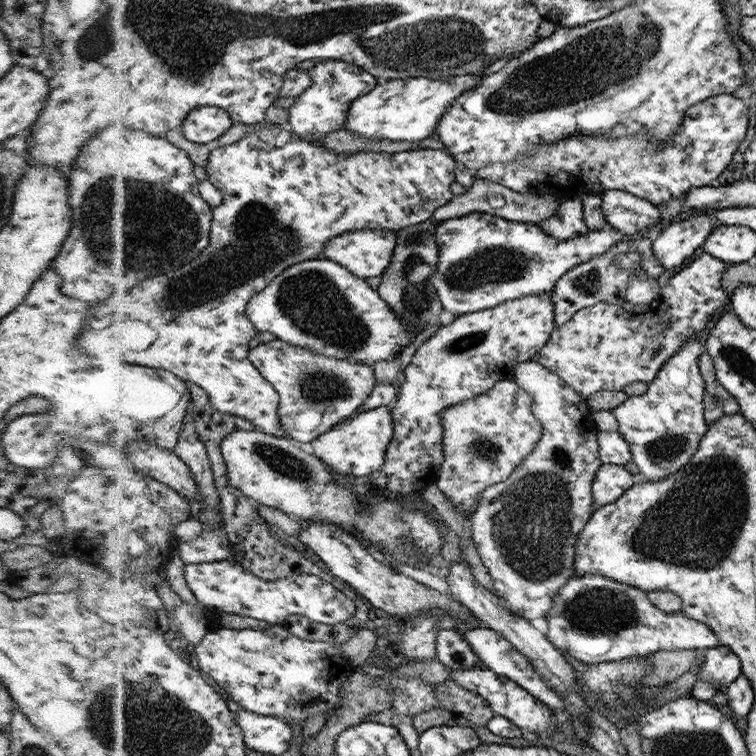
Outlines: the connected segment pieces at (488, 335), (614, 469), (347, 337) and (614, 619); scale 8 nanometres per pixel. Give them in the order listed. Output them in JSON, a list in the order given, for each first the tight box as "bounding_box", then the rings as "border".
[{"bounding_box":[381,291,556,494],"border":[[[552,291],[531,294],[517,300],[503,302],[488,310],[458,316],[453,322],[431,333],[418,344],[413,356],[404,365],[398,400],[392,408],[393,438],[385,454],[385,464],[381,470],[388,477],[387,489],[401,494],[424,490],[437,482],[439,470],[444,462],[443,428],[441,411],[449,406],[461,404],[465,400],[478,397],[492,389],[490,366],[502,380],[513,381],[512,370],[518,363],[530,361],[549,341],[555,326],[556,306]]]},{"bounding_box":[592,464,635,507],"border":[[[603,464],[593,481],[592,491],[596,507],[610,504],[634,486],[635,476],[624,469],[624,465]]]},{"bounding_box":[247,257,418,366],"border":[[[323,257],[298,263],[285,270],[267,289],[250,301],[247,313],[259,332],[271,332],[278,339],[296,346],[371,366],[373,362],[397,359],[401,355],[399,352],[418,338],[417,332],[401,322],[378,290],[372,289],[363,278],[348,270],[342,263]]]},{"bounding_box":[545,574,721,666],"border":[[[601,574],[574,576],[562,587],[562,590],[558,590],[558,595],[554,596],[553,608],[549,610],[545,619],[548,623],[549,641],[580,666],[620,661],[630,657],[646,657],[660,650],[702,650],[721,646],[717,634],[706,624],[686,618],[681,611],[674,614],[662,611],[650,602],[646,591],[638,590],[616,579],[606,578]]]}]

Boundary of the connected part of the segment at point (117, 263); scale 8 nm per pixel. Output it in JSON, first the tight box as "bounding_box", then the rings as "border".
{"bounding_box":[51,126,215,304],"border":[[[126,126],[106,127],[100,130],[96,136],[88,139],[88,143],[81,148],[74,169],[68,173],[69,178],[69,203],[72,207],[72,226],[58,256],[53,260],[51,268],[54,269],[62,279],[61,291],[72,300],[80,299],[89,304],[107,300],[114,296],[112,292],[120,292],[122,296],[130,293],[133,288],[142,284],[147,278],[168,274],[189,262],[196,260],[204,251],[209,249],[212,234],[213,222],[215,219],[215,206],[208,202],[201,193],[201,181],[198,180],[194,160],[190,154],[176,144],[172,144],[168,138],[160,135],[152,135],[148,130],[134,130]]]}

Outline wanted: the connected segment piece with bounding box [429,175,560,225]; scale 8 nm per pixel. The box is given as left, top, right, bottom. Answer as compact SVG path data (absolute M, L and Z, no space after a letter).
M474 175L473 179L474 184L472 184L471 188L461 195L454 196L448 205L436 208L429 219L432 219L432 221L448 220L458 218L459 216L466 216L471 212L481 212L499 216L506 220L513 220L514 222L525 222L536 225L545 218L552 216L558 210L560 200L555 196L548 194L520 194L500 184L482 181L482 179L478 179Z

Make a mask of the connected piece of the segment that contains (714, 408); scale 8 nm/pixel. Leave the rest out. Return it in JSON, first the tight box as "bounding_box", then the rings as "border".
{"bounding_box":[700,353,740,426],"border":[[[708,353],[701,354],[700,369],[706,382],[704,396],[706,424],[709,426],[727,414],[738,414],[740,403],[726,391],[726,388],[722,387],[721,381],[717,378],[713,359]]]}

